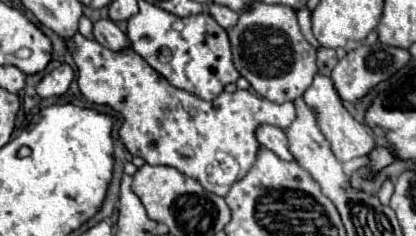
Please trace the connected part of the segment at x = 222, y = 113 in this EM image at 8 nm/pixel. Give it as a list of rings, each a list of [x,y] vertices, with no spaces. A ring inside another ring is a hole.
[[[75,34],[75,38],[71,38],[71,46],[75,46],[71,54],[79,70],[77,80],[79,80],[81,94],[89,102],[107,104],[123,116],[123,126],[119,130],[119,136],[125,148],[133,156],[141,156],[151,166],[171,166],[171,168],[181,170],[183,174],[199,180],[205,190],[219,194],[219,196],[225,196],[229,192],[229,186],[233,186],[233,182],[243,178],[249,172],[249,168],[255,164],[255,158],[261,148],[261,144],[255,138],[257,128],[263,124],[271,124],[271,126],[285,130],[297,116],[293,102],[275,104],[249,90],[237,90],[233,94],[223,92],[219,98],[211,102],[203,102],[195,98],[193,94],[175,90],[175,86],[171,86],[163,76],[159,76],[159,72],[155,72],[133,50],[111,52],[99,42],[87,40],[81,34]]]

